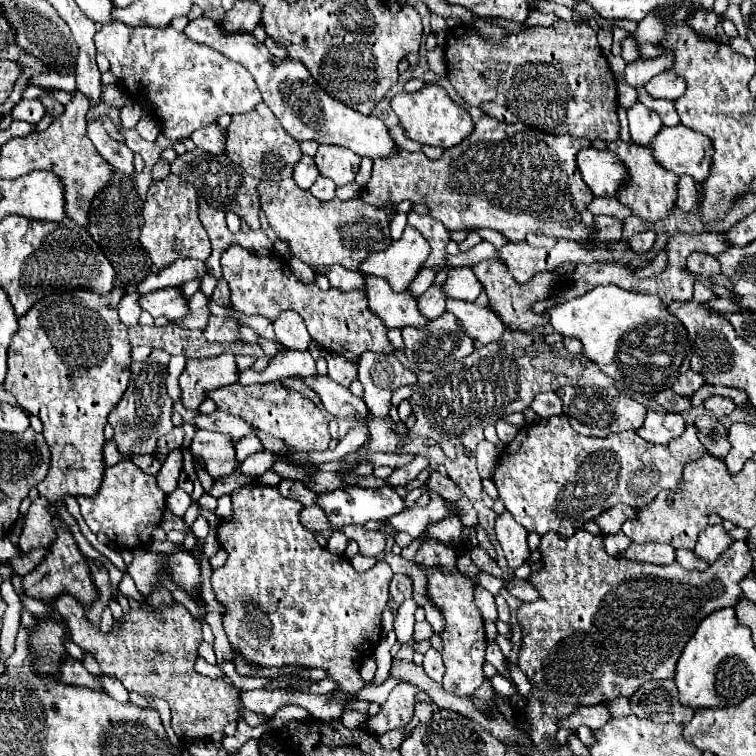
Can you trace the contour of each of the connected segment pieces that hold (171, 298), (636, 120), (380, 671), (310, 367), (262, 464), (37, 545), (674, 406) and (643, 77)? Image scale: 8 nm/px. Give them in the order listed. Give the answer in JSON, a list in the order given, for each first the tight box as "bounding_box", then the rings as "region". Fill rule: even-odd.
[{"bounding_box":[139,287,187,321],"region":[[[167,287],[167,289],[159,289],[159,291],[151,291],[147,295],[141,295],[139,305],[143,311],[151,313],[153,317],[163,315],[169,321],[183,317],[183,313],[187,309],[185,297],[175,287]]]},{"bounding_box":[627,101,663,145],"region":[[[637,101],[637,105],[633,105],[627,111],[629,117],[629,131],[631,131],[631,141],[635,145],[649,145],[651,139],[661,131],[663,123],[659,119],[659,115],[655,115],[653,111],[649,111],[645,105],[641,105]]]},{"bounding_box":[375,633,395,685],"region":[[[389,633],[387,639],[383,639],[377,647],[375,647],[375,659],[377,659],[377,677],[375,677],[375,685],[381,685],[387,677],[389,677],[389,669],[391,669],[391,663],[393,663],[393,657],[391,657],[391,647],[395,643],[395,633]]]},{"bounding_box":[238,351,319,385],"region":[[[285,351],[283,355],[273,357],[271,365],[265,367],[263,373],[252,369],[239,371],[238,383],[251,385],[255,383],[271,383],[283,377],[315,377],[319,375],[315,369],[315,359],[309,351]]]},{"bounding_box":[241,451,281,475],"region":[[[257,451],[253,455],[249,455],[243,463],[241,463],[241,473],[243,475],[263,475],[273,463],[281,461],[279,455],[271,453],[271,451]]]},{"bounding_box":[21,497,55,551],"region":[[[39,497],[31,503],[25,527],[21,533],[21,551],[33,551],[33,549],[45,549],[55,539],[55,527],[51,525],[51,513],[49,513],[49,501],[45,497]]]},{"bounding_box":[653,389,691,413],"region":[[[671,389],[661,391],[661,393],[655,393],[655,395],[653,395],[653,401],[657,401],[657,403],[659,403],[661,407],[665,407],[667,411],[675,411],[675,413],[683,413],[685,409],[691,407],[689,397],[675,395],[675,393],[671,393]]]},{"bounding_box":[625,57,671,87],"region":[[[655,57],[655,59],[639,59],[627,65],[625,69],[625,81],[631,87],[643,87],[651,77],[659,75],[661,71],[665,71],[667,67],[671,67],[671,61],[667,57]]]}]

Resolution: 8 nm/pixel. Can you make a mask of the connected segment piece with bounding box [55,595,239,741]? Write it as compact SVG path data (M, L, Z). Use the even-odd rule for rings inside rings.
M61 595L55 601L55 609L67 619L71 633L73 633L73 643L77 643L89 655L93 655L93 659L101 665L103 673L119 679L127 691L135 691L143 697L161 697L169 703L171 727L181 741L193 741L199 737L209 739L217 731L223 733L223 727L227 723L237 721L239 691L233 687L231 679L229 677L227 679L209 679L205 675L199 675L193 669L193 663L197 659L197 645L199 645L203 635L201 635L199 621L183 605L175 603L173 607L153 607L155 611L151 611L151 613L141 611L141 609L137 613L129 613L129 615L125 615L123 629L117 631L113 627L113 633L109 633L109 635L95 631L93 623L79 611L79 603L69 595Z

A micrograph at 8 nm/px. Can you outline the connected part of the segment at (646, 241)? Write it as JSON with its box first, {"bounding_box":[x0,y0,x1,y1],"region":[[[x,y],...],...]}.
{"bounding_box":[625,231,655,253],"region":[[[645,231],[645,233],[633,233],[631,237],[627,237],[625,241],[629,243],[629,247],[637,253],[647,253],[649,249],[653,249],[655,243],[655,233],[653,231]]]}

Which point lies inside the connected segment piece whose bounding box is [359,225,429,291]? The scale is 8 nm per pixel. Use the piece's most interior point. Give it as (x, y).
(398, 265)

